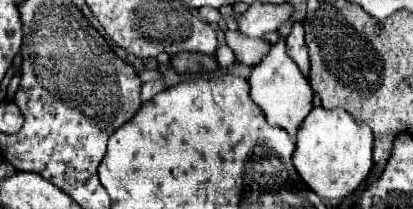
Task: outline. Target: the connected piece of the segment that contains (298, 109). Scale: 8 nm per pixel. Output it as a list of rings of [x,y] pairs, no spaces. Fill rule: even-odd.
[[[282,41],[280,47],[274,45],[270,53],[258,65],[252,67],[248,83],[250,83],[250,99],[262,109],[262,113],[266,115],[266,121],[270,125],[284,127],[294,137],[304,115],[312,111],[314,91],[308,85],[308,79],[298,71],[296,63],[286,53],[286,41]]]

